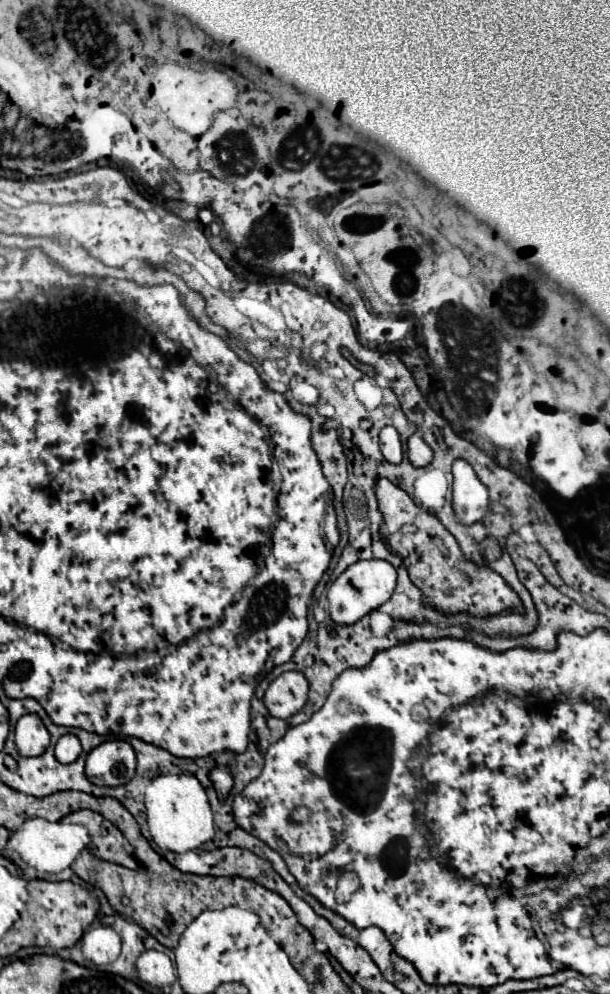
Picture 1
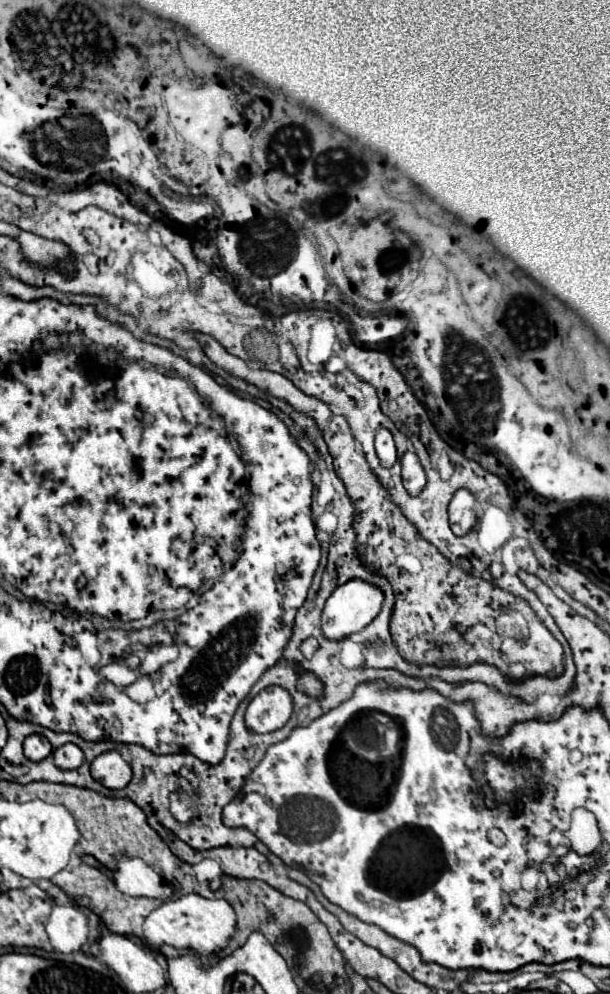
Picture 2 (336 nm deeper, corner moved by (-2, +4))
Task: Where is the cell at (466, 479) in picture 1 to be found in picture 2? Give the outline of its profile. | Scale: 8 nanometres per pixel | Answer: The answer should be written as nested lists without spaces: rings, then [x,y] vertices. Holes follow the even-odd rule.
[[[458,489],[456,495],[450,501],[448,513],[450,513],[450,529],[454,531],[454,535],[462,537],[468,531],[472,531],[476,527],[476,511],[474,511],[476,499],[472,497],[470,491],[466,489]]]

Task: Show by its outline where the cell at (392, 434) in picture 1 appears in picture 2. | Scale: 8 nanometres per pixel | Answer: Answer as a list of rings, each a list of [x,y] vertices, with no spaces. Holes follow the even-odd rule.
[[[378,429],[378,433],[376,433],[376,453],[378,453],[380,465],[386,465],[386,469],[390,469],[396,463],[396,447],[394,447],[392,433],[388,429]]]

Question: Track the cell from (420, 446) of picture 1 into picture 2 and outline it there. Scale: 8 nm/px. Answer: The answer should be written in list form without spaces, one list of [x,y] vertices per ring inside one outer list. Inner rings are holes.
[[[412,451],[404,453],[400,463],[402,463],[402,483],[406,485],[406,491],[410,495],[422,493],[422,489],[426,485],[426,473],[424,473],[416,453],[412,453]]]

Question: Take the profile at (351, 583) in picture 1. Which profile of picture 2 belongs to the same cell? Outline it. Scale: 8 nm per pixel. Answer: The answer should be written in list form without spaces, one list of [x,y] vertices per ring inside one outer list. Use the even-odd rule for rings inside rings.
[[[352,579],[344,585],[340,585],[326,601],[324,605],[324,611],[322,611],[322,633],[326,639],[332,639],[332,641],[340,641],[340,639],[346,639],[350,637],[352,633],[364,629],[378,613],[380,613],[380,607],[382,607],[382,591],[370,583],[364,583],[360,579]]]

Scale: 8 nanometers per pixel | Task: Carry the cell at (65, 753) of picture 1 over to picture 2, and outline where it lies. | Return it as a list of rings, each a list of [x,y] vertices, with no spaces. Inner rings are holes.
[[[66,743],[58,749],[54,749],[52,753],[52,759],[54,759],[54,765],[60,767],[60,769],[78,769],[84,761],[84,753],[78,745],[72,745],[72,743]]]

